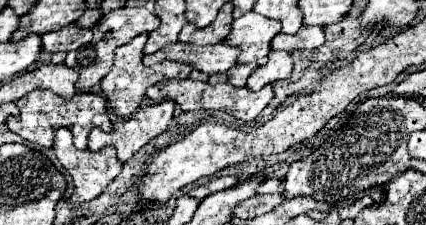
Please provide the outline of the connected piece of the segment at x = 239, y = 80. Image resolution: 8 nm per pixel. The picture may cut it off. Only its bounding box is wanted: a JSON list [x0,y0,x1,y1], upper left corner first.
[208,64,256,86]

